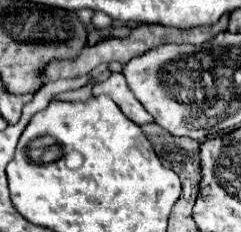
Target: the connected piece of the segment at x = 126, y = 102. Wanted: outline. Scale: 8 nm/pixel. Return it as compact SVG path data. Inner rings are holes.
M112 73L106 81L96 83L92 89L92 95L108 95L122 109L122 113L128 119L132 119L136 125L146 125L146 123L154 121L152 115L140 105L140 101L136 101L136 97L128 89L128 85L120 73Z

